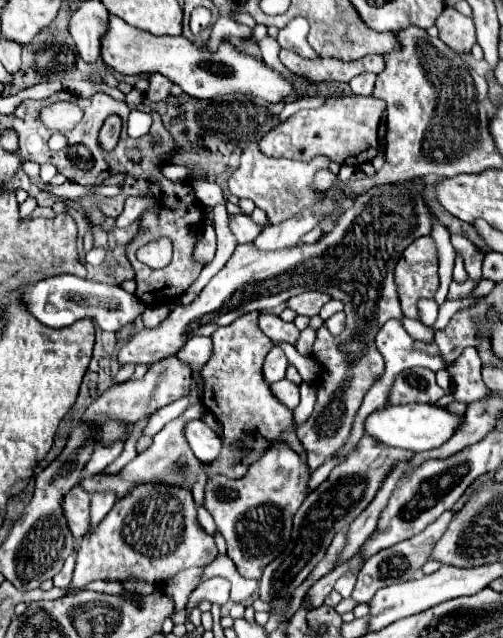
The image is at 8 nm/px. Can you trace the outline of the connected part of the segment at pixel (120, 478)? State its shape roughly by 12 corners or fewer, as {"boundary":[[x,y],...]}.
{"boundary":[[200,402],[168,422],[118,476],[94,474],[84,490],[124,496],[142,482],[192,488],[206,470],[186,442]]}

